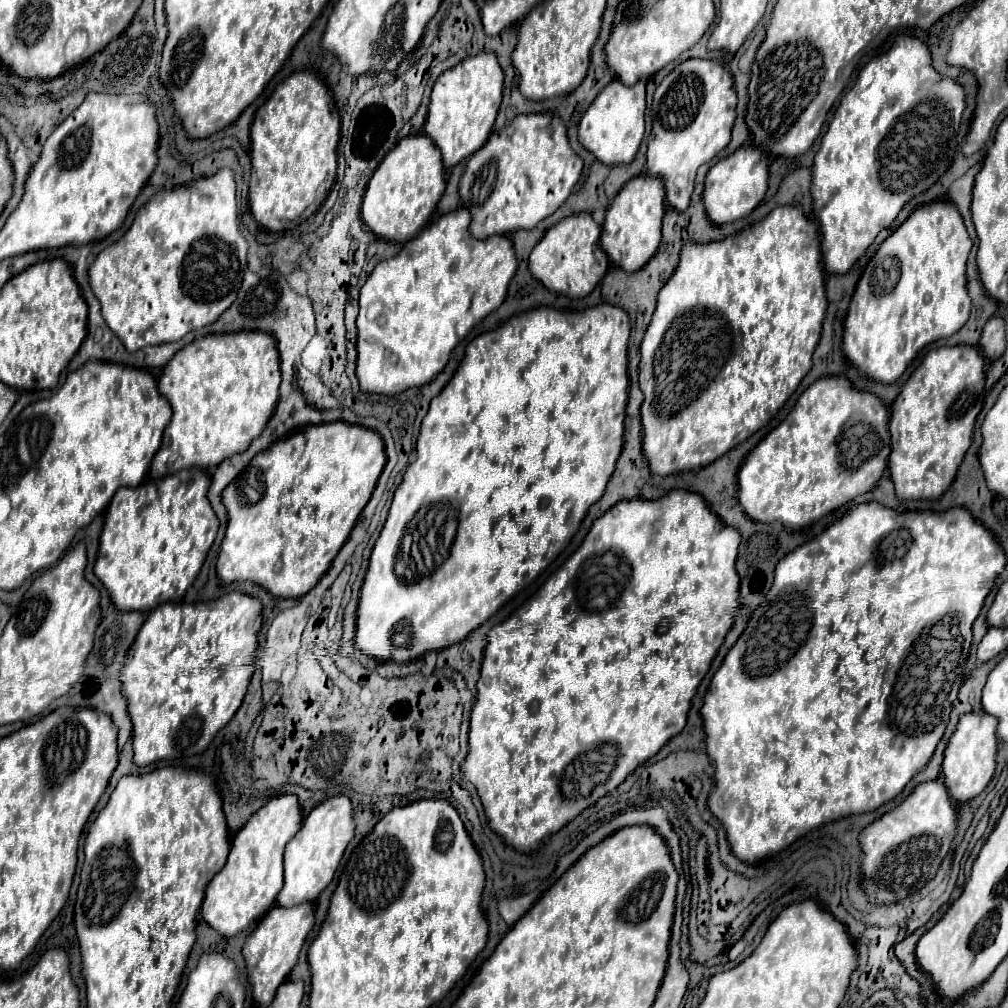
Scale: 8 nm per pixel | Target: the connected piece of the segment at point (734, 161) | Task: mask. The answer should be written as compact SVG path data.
M739 147L733 155L717 161L705 179L705 191L703 191L703 203L705 203L705 213L715 225L723 223L735 223L743 217L747 217L765 197L767 191L767 157L751 147Z

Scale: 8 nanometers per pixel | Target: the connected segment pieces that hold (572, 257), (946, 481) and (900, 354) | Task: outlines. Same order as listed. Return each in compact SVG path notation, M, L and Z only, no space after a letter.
M579 213L561 219L545 233L545 237L531 251L529 271L549 291L567 297L587 297L609 269L609 259L599 247L599 235L601 227L593 221L589 213Z
M939 347L931 349L923 363L913 371L909 381L897 395L889 419L891 455L889 473L899 499L941 499L955 479L955 473L963 461L965 451L971 445L975 419L983 405L985 383L985 359L977 347Z
M951 201L919 206L895 233L883 241L865 267L845 317L843 353L861 375L881 383L895 383L925 345L959 331L959 327L969 319L971 309L971 299L965 287L965 263L971 245L963 217Z

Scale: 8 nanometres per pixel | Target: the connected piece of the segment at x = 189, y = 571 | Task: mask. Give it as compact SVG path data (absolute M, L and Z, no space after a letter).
M187 469L169 475L167 479L153 479L153 485L147 483L137 489L121 487L113 495L99 537L97 563L93 571L109 591L111 601L117 609L147 613L163 603L179 603L183 599L187 587L199 575L219 527L217 515L207 499L209 483L211 479L203 469Z

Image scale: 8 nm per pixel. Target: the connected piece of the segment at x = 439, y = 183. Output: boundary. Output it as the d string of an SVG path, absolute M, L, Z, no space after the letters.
M409 135L401 139L391 153L387 153L371 177L363 195L361 217L377 237L391 243L407 243L425 227L443 191L445 173L441 151L431 143L427 135Z

